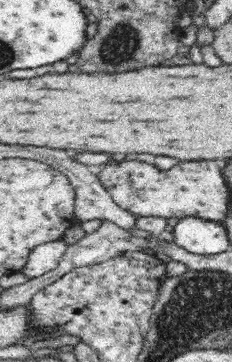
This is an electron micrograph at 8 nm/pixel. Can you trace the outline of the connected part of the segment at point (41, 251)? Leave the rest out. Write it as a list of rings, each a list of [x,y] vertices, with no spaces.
[[[63,239],[45,243],[45,245],[38,245],[28,255],[28,260],[22,267],[21,272],[30,279],[35,279],[55,269],[62,260],[67,246]]]

